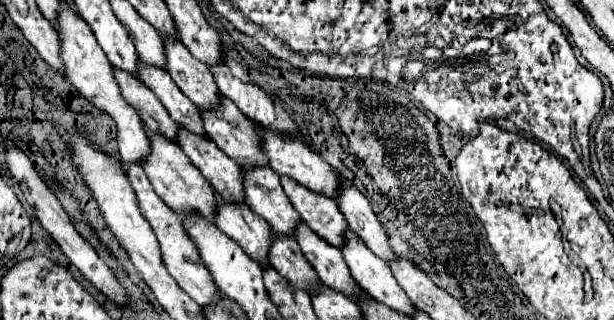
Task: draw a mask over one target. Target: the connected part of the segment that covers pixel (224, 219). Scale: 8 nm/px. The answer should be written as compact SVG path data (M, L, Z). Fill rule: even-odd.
M222 203L216 211L216 225L232 241L236 241L244 253L254 259L262 269L270 267L268 247L272 245L270 225L248 209L246 203Z

